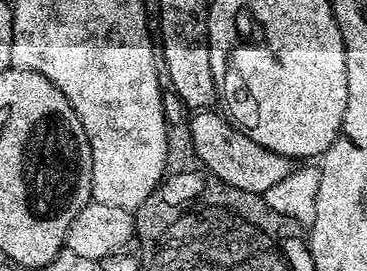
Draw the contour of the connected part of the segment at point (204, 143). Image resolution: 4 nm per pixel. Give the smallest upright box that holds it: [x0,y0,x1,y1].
[189,109,294,196]

